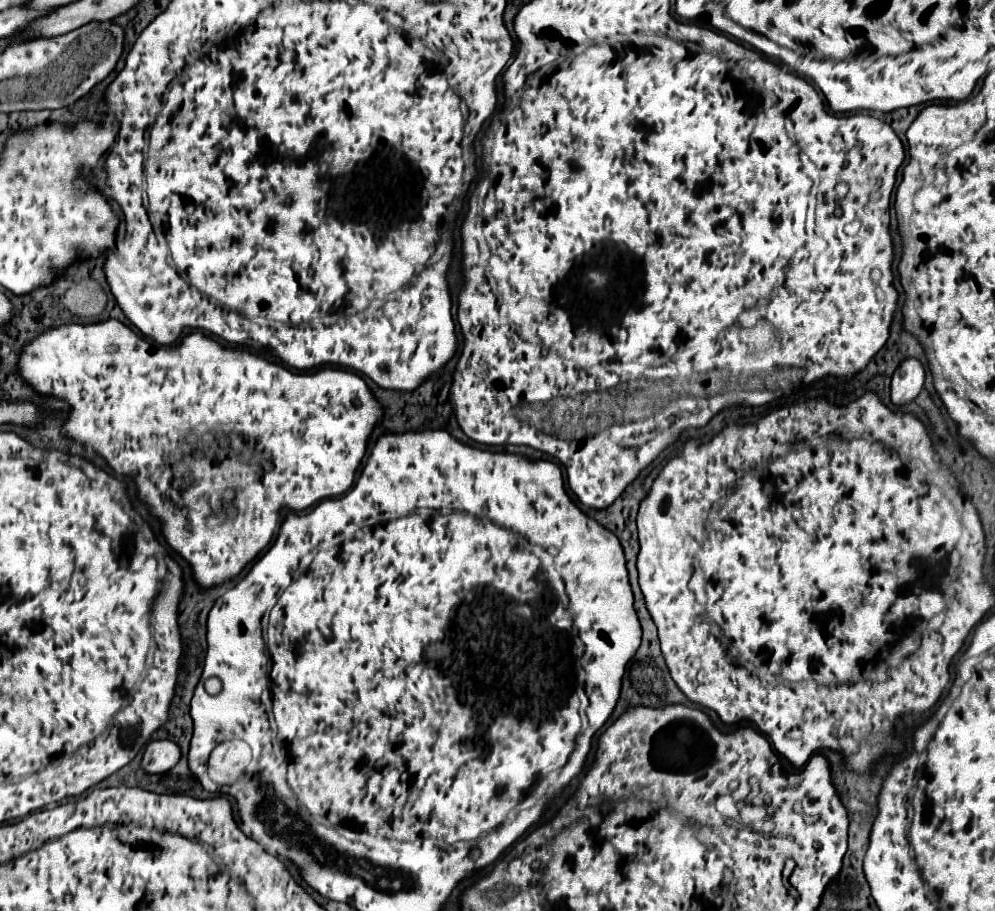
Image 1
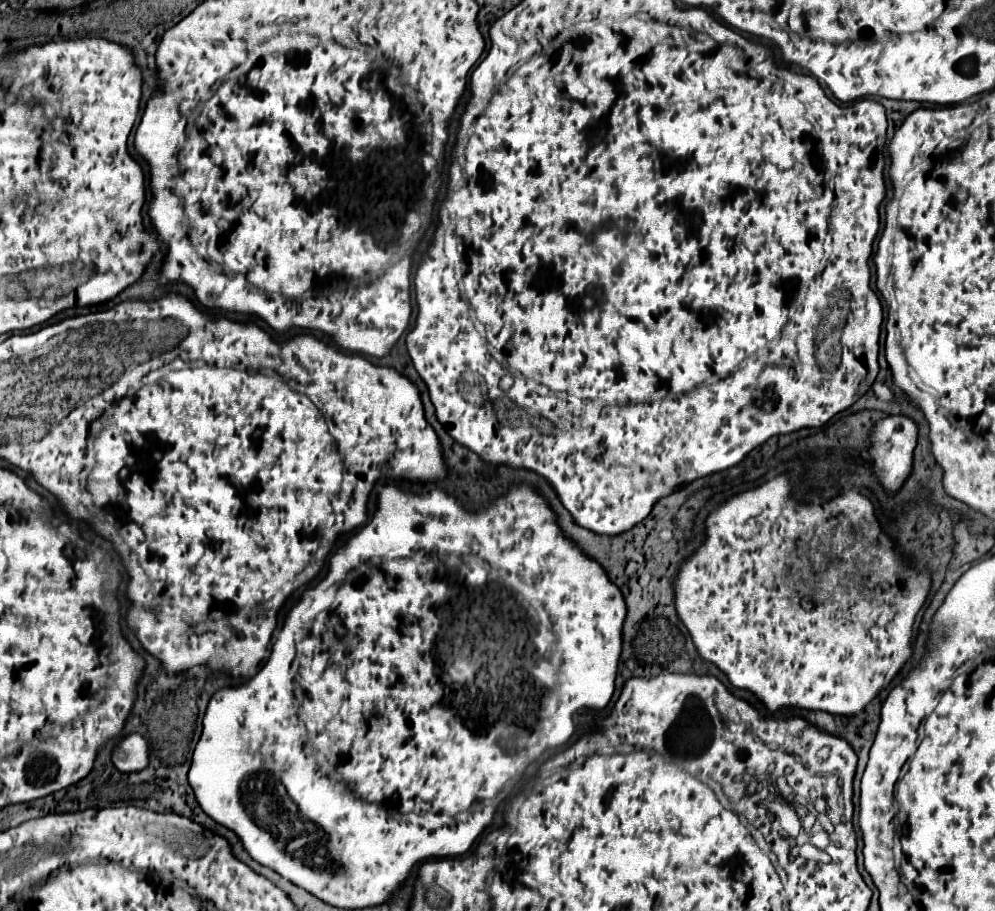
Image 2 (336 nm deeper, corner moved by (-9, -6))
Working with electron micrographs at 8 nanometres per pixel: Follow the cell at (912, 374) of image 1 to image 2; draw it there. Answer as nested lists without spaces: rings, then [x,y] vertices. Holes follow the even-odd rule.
[[[886,416],[872,430],[870,458],[872,458],[874,474],[880,478],[882,486],[890,494],[902,486],[902,482],[908,478],[908,474],[912,470],[912,452],[916,448],[916,436],[918,436],[918,426],[908,416]]]

